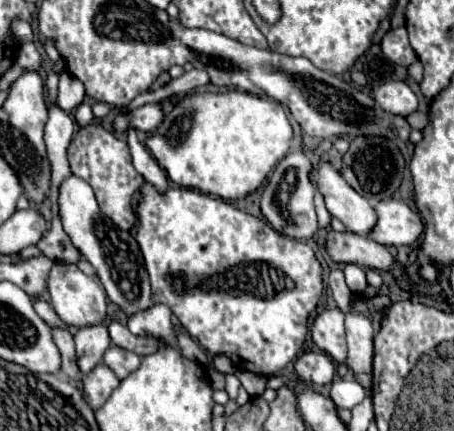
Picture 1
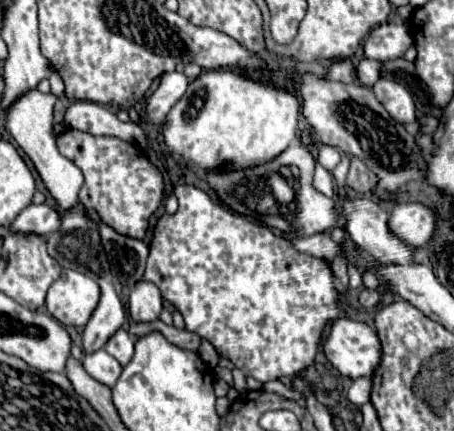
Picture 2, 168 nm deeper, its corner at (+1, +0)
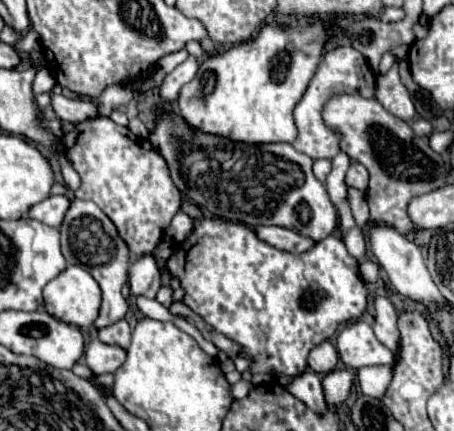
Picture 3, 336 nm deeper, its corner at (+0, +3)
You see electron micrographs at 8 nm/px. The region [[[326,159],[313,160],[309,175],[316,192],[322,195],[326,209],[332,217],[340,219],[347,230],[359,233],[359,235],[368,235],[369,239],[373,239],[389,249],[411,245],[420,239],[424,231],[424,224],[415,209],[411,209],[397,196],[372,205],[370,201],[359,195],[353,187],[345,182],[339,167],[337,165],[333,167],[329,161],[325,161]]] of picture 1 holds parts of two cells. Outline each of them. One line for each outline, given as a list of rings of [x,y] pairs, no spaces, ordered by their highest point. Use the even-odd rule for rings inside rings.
[[[326,159],[312,162],[309,175],[316,192],[322,195],[331,216],[340,219],[347,230],[368,235],[376,222],[374,206],[345,182],[337,165],[333,167]]]
[[[399,197],[378,201],[373,206],[376,222],[368,232],[369,239],[394,249],[402,245],[411,245],[422,236],[424,224],[421,217]]]

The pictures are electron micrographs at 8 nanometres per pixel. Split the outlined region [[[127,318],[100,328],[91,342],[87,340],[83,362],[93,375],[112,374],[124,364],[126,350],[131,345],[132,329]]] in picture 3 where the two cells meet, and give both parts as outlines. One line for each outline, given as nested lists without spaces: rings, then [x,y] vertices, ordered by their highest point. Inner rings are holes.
[[[127,318],[121,319],[111,326],[106,328],[100,328],[96,332],[96,337],[105,344],[110,344],[111,346],[119,346],[123,350],[127,350],[129,345],[131,345],[132,329],[133,326],[130,323],[127,324]]]
[[[93,337],[91,342],[87,340],[84,350],[83,362],[93,375],[112,374],[124,364],[126,351],[119,346],[111,346],[101,342],[97,337]]]

